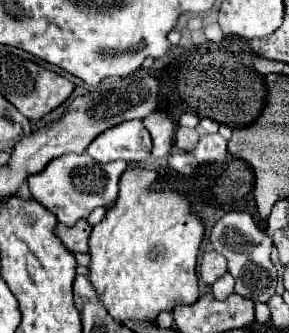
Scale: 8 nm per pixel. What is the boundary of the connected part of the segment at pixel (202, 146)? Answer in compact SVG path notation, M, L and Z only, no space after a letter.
M203 134L193 150L195 158L201 162L223 162L227 154L227 140L217 134Z

